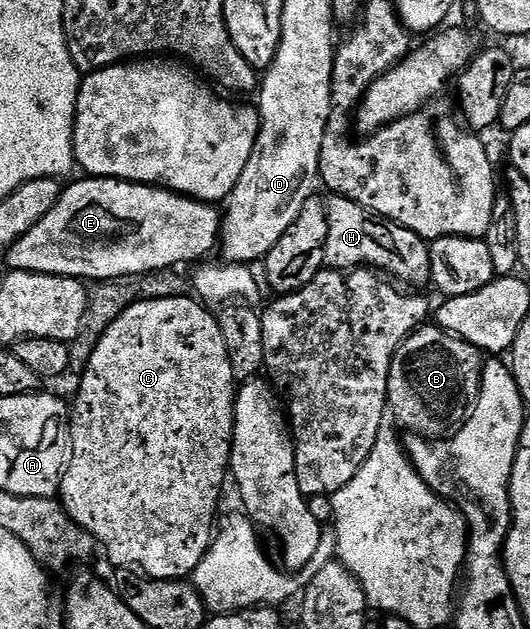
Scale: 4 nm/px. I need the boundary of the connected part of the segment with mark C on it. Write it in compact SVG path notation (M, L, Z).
M194 296L174 297L173 299L153 299L152 301L138 301L133 307L129 307L122 313L117 320L109 327L109 331L105 331L105 335L101 335L101 343L97 343L97 347L93 351L93 359L89 359L89 367L78 378L79 394L75 397L75 405L69 409L69 424L71 426L71 447L67 459L67 467L63 471L63 478L59 484L58 500L63 503L63 510L71 517L73 521L81 526L86 533L92 537L107 552L107 557L112 561L115 567L134 567L136 570L142 571L148 577L154 577L157 581L177 581L187 579L194 574L197 566L201 563L201 559L207 554L207 550L211 548L213 540L213 529L211 533L211 524L215 521L215 512L219 509L219 496L223 493L223 480L228 480L229 466L231 463L231 440L235 434L235 395L237 392L237 382L233 375L233 367L229 363L229 351L225 351L225 339L221 339L221 327L219 326L219 318L208 306L200 303Z

